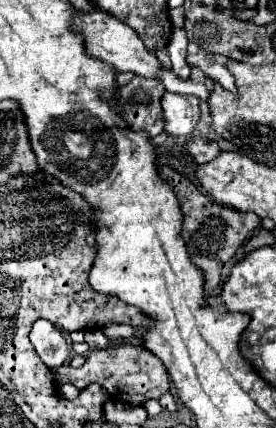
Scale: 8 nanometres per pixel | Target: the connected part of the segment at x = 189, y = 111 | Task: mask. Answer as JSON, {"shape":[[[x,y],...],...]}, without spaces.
{"shape":[[[166,91],[162,95],[162,111],[164,131],[174,137],[190,135],[200,119],[200,103],[194,95],[174,95]]]}

